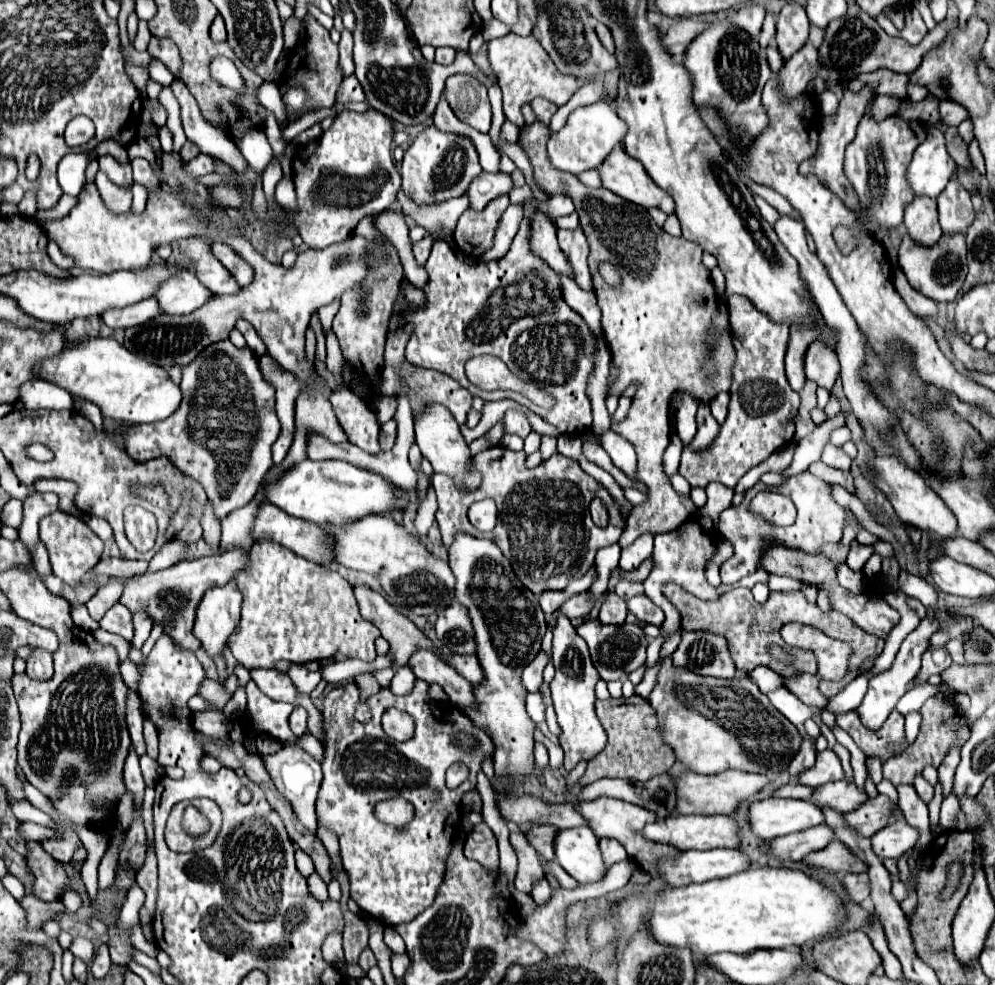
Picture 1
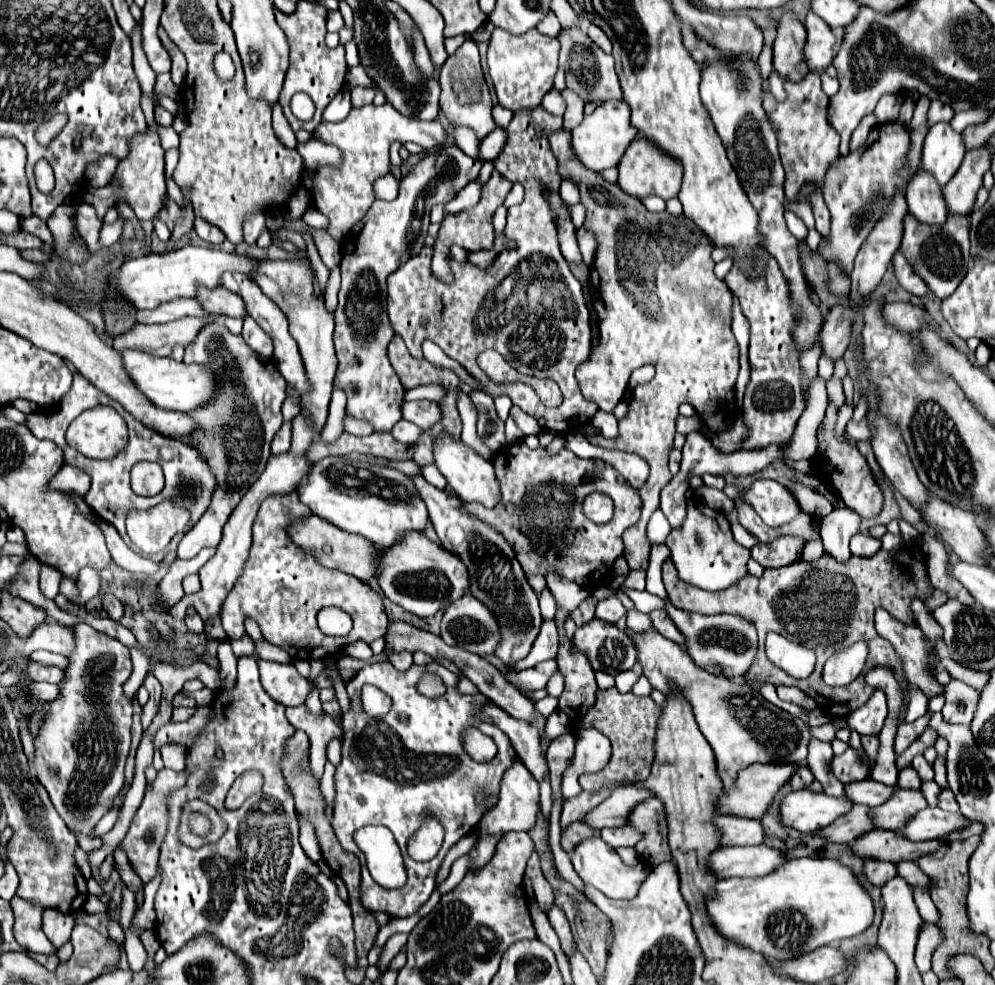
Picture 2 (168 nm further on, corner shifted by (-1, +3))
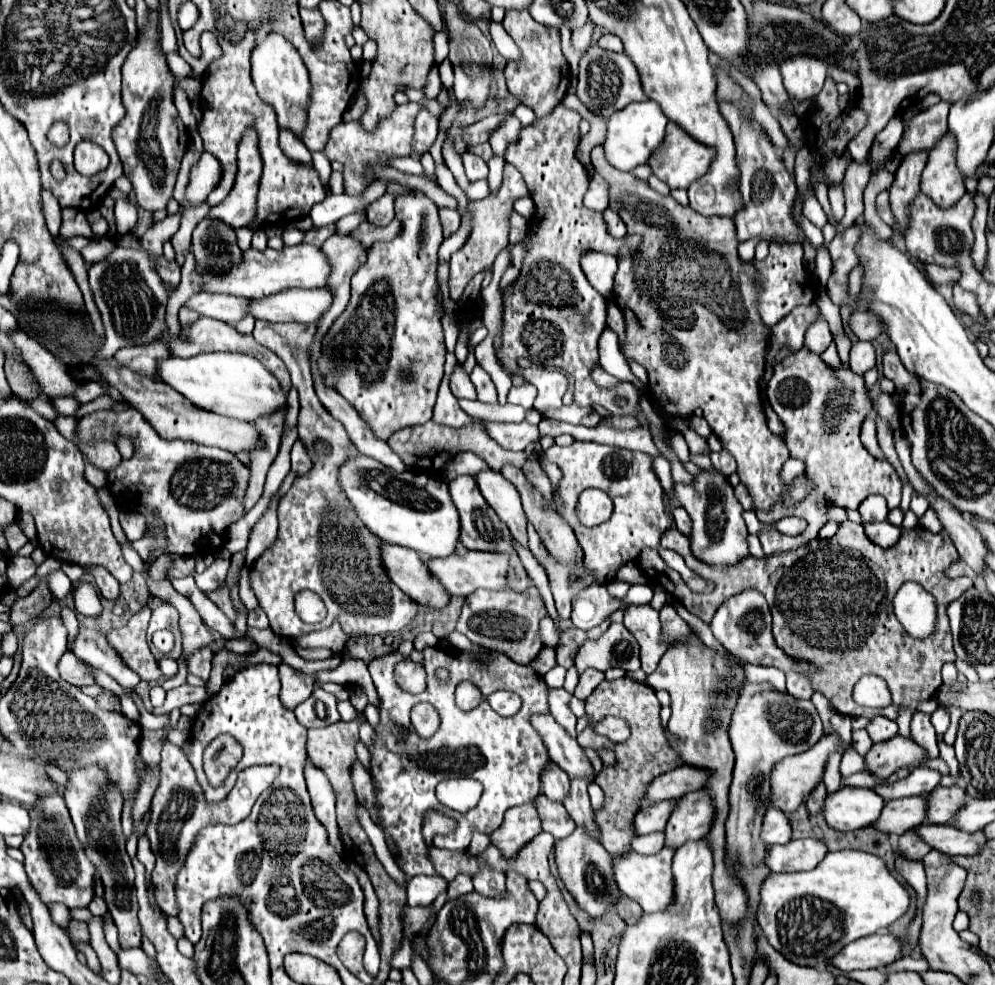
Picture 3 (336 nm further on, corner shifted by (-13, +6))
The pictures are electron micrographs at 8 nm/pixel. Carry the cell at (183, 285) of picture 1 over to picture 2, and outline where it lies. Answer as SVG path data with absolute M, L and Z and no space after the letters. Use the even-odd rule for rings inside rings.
M223 287L199 289L195 299L199 301L199 305L203 305L203 309L207 309L207 313L221 313L221 315L231 315L231 317L247 315L243 299Z

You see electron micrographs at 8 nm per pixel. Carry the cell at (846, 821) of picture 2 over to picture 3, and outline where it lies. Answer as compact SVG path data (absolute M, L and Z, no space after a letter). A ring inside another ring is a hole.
M925 794L887 802L879 820L875 822L875 828L887 834L903 834L907 830L913 830L925 820L925 814L927 814L925 802L927 802Z

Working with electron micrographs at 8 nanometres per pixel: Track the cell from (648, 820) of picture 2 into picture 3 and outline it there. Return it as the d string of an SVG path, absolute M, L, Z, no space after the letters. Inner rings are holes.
M701 788L697 792L685 794L667 822L665 846L679 848L687 840L705 838L713 822L715 822L715 804L711 800L711 792Z

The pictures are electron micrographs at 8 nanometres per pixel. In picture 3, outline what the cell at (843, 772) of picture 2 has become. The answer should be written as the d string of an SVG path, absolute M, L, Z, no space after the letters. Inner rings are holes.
M895 736L887 742L873 744L869 754L865 756L865 766L873 776L887 780L893 772L901 768L913 770L923 760L927 760L927 754L923 754L923 746L919 746L911 738Z

